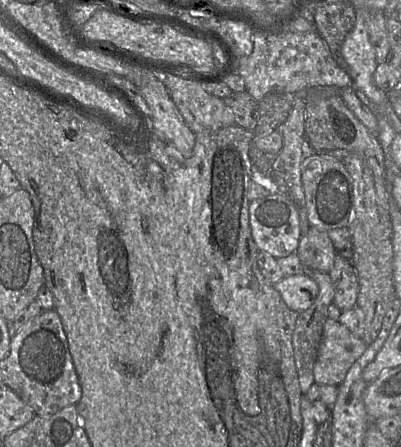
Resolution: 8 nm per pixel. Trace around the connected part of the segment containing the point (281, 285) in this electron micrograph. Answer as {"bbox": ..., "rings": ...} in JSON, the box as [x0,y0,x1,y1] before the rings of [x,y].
{"bbox":[273,273,319,313],"rings":[[[304,273],[284,276],[273,286],[286,306],[298,313],[312,305],[319,291],[317,283]]]}

